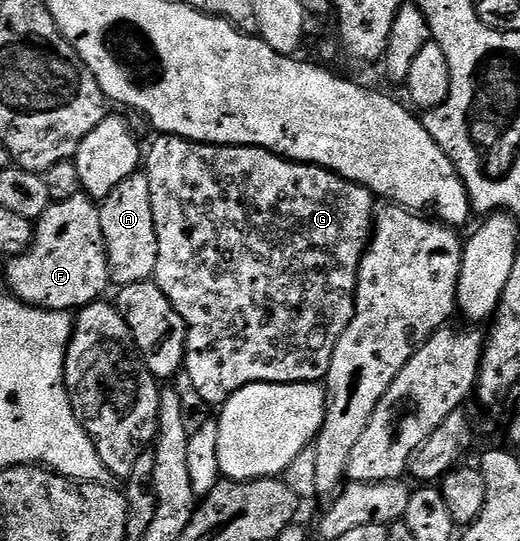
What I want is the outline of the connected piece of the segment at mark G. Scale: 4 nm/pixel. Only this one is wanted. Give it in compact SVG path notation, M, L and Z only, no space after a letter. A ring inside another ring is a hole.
M163 134L155 137L157 140L146 148L146 175L150 182L150 206L154 206L154 230L158 234L158 266L154 283L170 298L174 310L182 314L182 318L188 327L188 337L186 338L186 354L184 355L183 371L188 372L188 380L192 383L192 388L196 391L196 396L204 404L216 404L222 406L238 390L242 390L251 384L315 384L323 381L330 370L330 362L334 358L334 350L338 346L338 338L346 334L346 326L354 318L356 309L356 283L358 282L358 270L364 257L364 249L368 247L368 241L374 231L374 197L372 191L363 188L361 184L350 182L338 174L334 174L325 168L319 168L317 164L299 164L296 160L287 160L285 156L275 156L273 152L268 152L265 148L250 148L247 146L225 146L223 144L197 144L194 140L184 140L180 136L166 136Z

